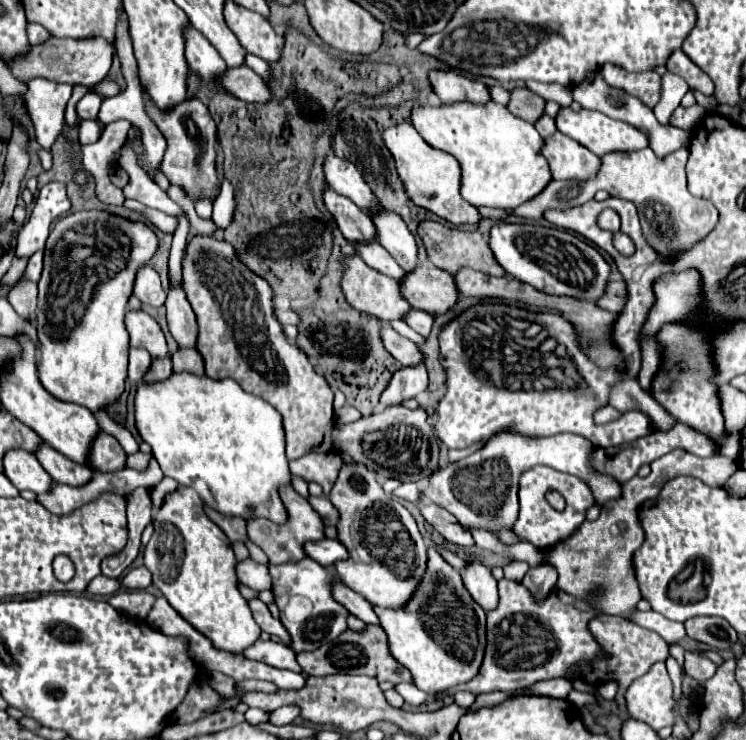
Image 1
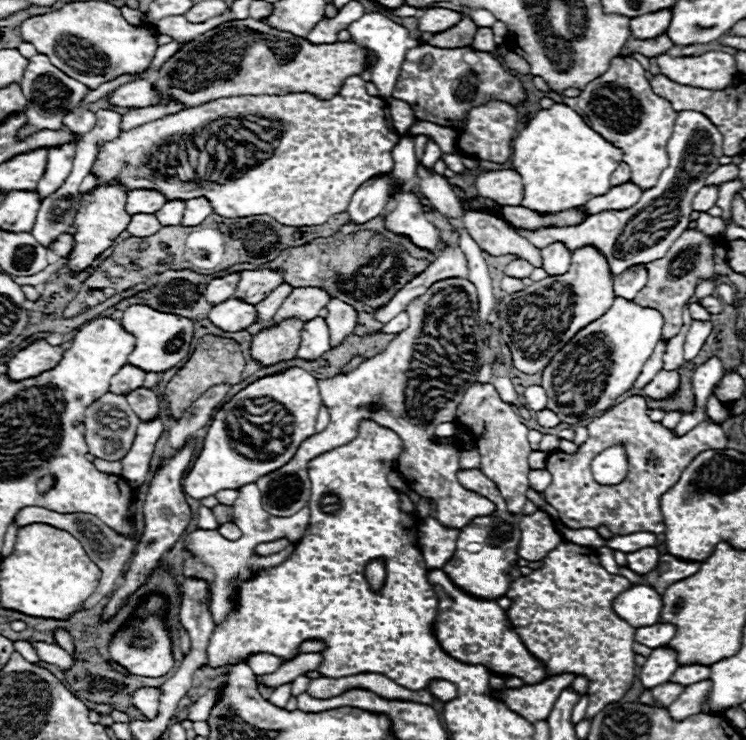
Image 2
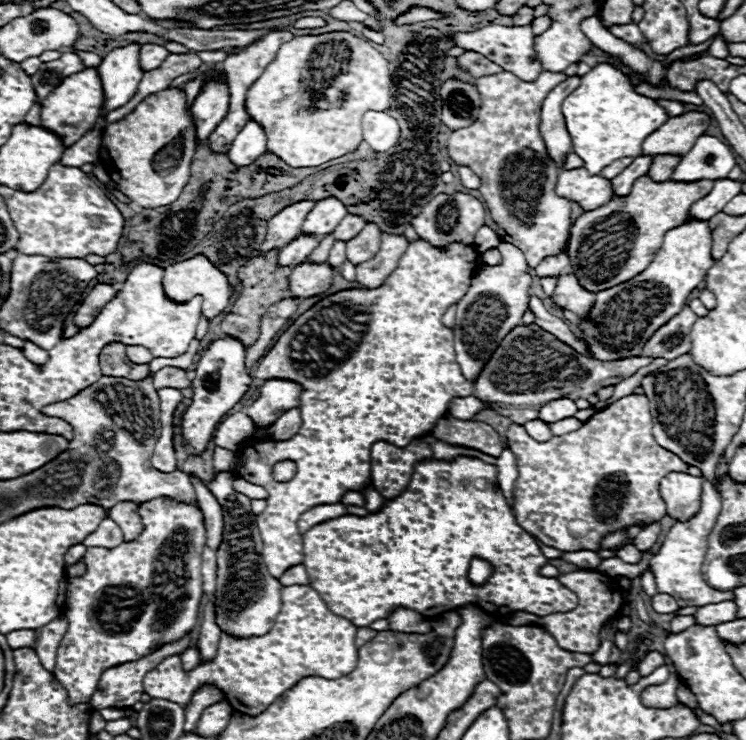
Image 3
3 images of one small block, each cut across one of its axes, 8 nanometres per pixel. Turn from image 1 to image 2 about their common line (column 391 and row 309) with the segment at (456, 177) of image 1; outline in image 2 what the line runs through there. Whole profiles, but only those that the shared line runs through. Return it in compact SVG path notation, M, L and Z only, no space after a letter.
M134 304L124 312L120 324L124 326L124 330L128 334L132 334L136 338L134 350L128 356L128 364L134 364L136 368L140 368L144 372L164 372L164 370L176 366L180 360L184 360L190 352L190 342L194 336L192 320L174 316L174 314L166 314L166 312L156 312L144 304Z

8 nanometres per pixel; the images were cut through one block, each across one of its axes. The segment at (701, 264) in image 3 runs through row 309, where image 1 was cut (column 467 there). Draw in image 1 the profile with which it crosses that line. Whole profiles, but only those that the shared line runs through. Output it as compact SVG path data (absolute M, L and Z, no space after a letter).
M428 548L428 570L408 606L402 610L376 608L376 614L384 632L388 634L392 656L412 672L414 684L426 694L436 696L448 688L472 680L480 672L486 646L486 612L472 600L472 596L462 584L458 570L454 570L436 550Z

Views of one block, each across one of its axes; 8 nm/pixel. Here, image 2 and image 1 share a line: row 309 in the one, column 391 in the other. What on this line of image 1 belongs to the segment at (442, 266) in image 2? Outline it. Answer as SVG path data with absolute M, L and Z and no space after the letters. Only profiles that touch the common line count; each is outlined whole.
M424 364L400 368L392 376L388 388L382 392L380 408L388 408L388 406L402 404L404 400L412 400L420 396L426 388L428 388L428 374L426 374Z

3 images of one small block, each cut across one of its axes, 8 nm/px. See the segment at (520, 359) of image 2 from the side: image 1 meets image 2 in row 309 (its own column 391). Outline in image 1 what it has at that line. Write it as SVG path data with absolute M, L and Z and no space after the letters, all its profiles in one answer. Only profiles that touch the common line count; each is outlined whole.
M360 462L342 464L328 498L340 512L338 540L350 552L348 560L334 564L342 584L362 594L374 606L406 606L428 568L428 548L414 518L400 502L392 502L390 506L390 498L386 496L378 474Z

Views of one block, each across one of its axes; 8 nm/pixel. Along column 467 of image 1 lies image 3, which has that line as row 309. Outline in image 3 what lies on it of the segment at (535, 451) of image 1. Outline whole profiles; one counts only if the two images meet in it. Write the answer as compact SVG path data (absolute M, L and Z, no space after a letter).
M500 242L498 246L502 254L502 264L486 266L476 272L466 296L458 302L456 310L456 326L454 326L454 346L456 346L456 360L464 376L476 380L484 370L486 362L510 332L522 320L522 314L528 310L528 288L532 276L528 274L530 266L524 260L524 254L508 242Z

